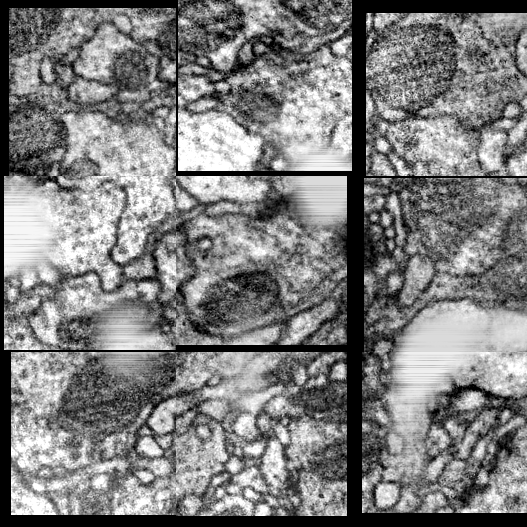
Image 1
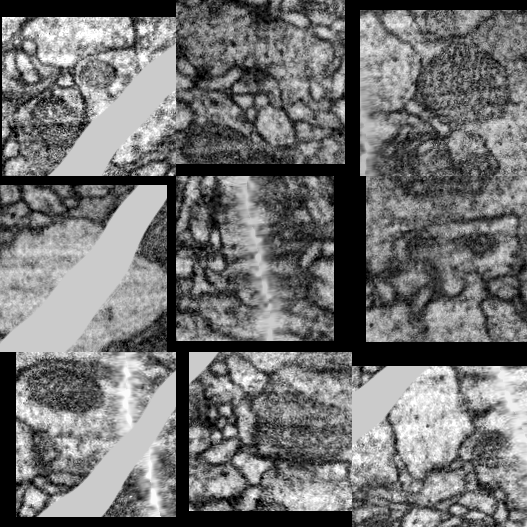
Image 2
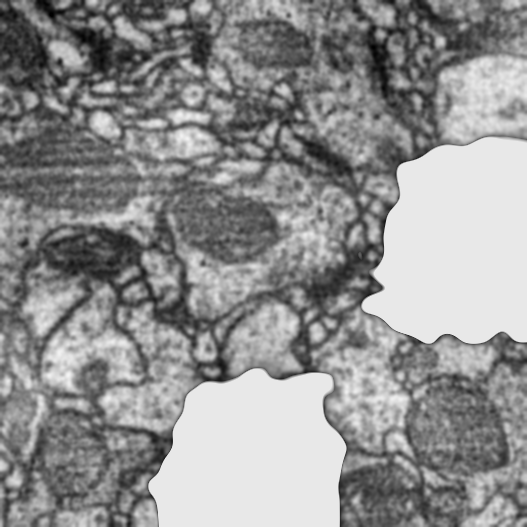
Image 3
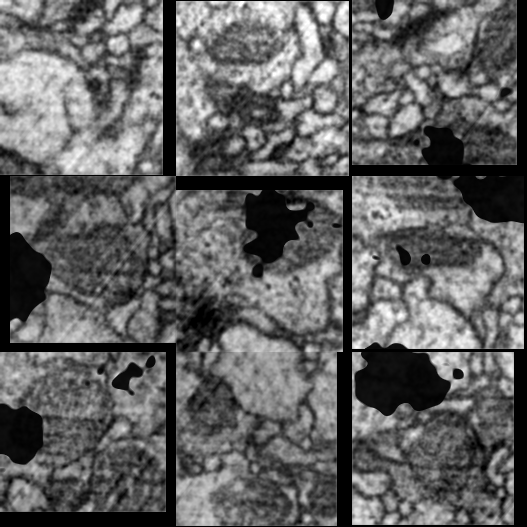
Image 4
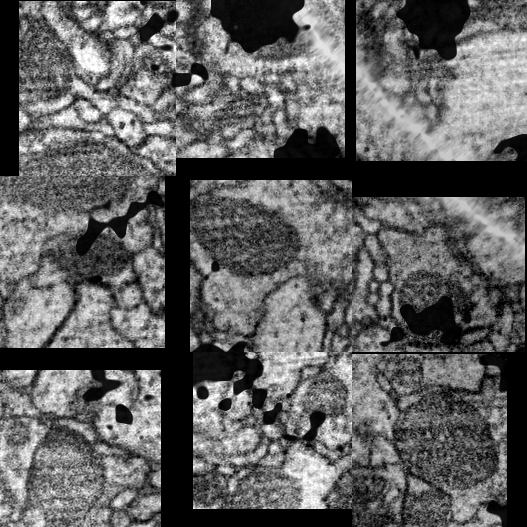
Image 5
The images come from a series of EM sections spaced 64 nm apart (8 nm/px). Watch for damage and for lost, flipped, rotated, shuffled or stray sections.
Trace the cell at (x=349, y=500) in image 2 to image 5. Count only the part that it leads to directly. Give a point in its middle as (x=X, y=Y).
(x=455, y=363)

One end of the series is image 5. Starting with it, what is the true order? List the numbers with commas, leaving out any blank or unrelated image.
5, 3, 4, 1, 2

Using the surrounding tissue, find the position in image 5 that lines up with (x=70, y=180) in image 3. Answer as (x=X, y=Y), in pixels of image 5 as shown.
(x=66, y=183)

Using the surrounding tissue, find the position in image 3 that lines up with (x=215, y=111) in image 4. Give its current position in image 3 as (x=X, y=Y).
(x=308, y=111)

